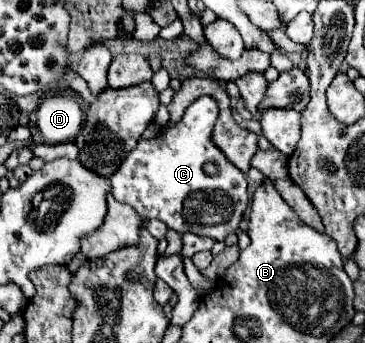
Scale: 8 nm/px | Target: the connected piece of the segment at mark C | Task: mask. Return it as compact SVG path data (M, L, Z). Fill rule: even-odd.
M201 95L185 109L177 123L165 125L151 139L139 139L131 155L109 177L113 197L135 207L143 219L161 219L177 233L195 233L215 241L235 233L249 205L247 179L213 141L217 115L217 101Z

